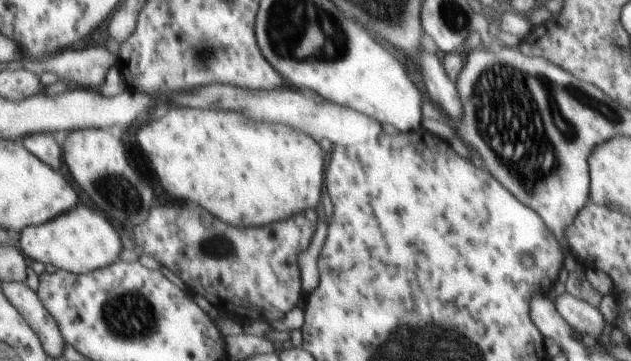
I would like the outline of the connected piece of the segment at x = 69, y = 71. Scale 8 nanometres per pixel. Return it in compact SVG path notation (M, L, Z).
M96 45L83 50L62 51L50 59L40 61L40 73L52 71L60 79L70 77L74 87L100 89L107 73L118 66L120 57L109 51L105 45Z

